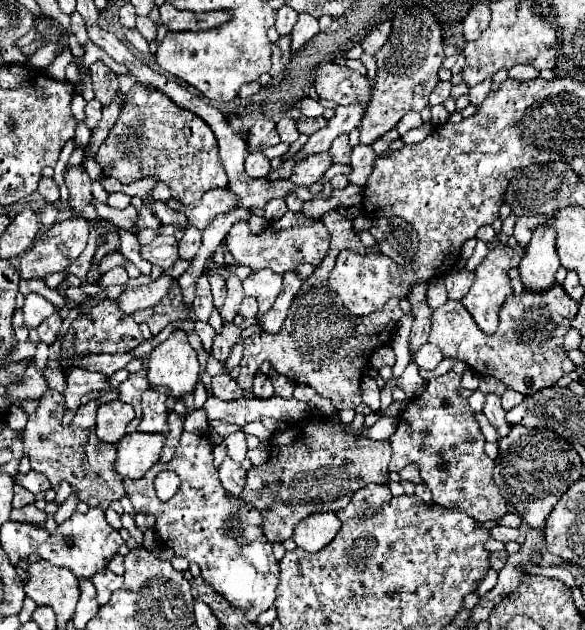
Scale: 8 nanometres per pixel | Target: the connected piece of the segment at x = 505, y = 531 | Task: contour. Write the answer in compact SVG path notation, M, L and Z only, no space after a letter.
M498 525L498 527L494 527L494 529L490 531L490 535L492 535L492 539L498 539L498 541L502 541L502 543L508 543L508 541L516 541L520 533L518 533L518 529L510 529L510 527Z

